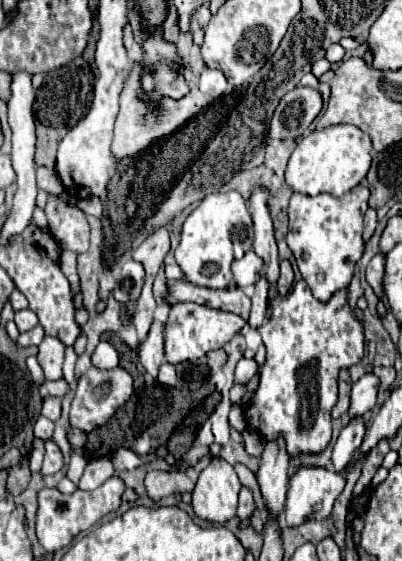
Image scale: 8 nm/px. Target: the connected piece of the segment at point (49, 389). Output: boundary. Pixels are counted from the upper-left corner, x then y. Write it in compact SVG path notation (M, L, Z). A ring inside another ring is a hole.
M47 380L39 390L41 390L41 396L59 396L59 398L63 398L69 390L69 384L65 380L57 380L57 382Z

